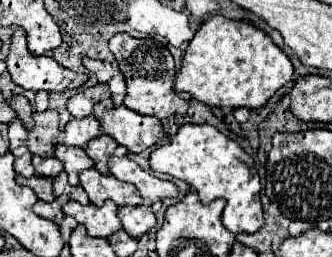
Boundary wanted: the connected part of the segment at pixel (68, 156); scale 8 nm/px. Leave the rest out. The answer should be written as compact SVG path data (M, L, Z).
M57 143L55 157L65 165L71 185L79 185L79 173L93 167L91 157L87 157L85 149L81 149L81 147L67 147L67 145Z

